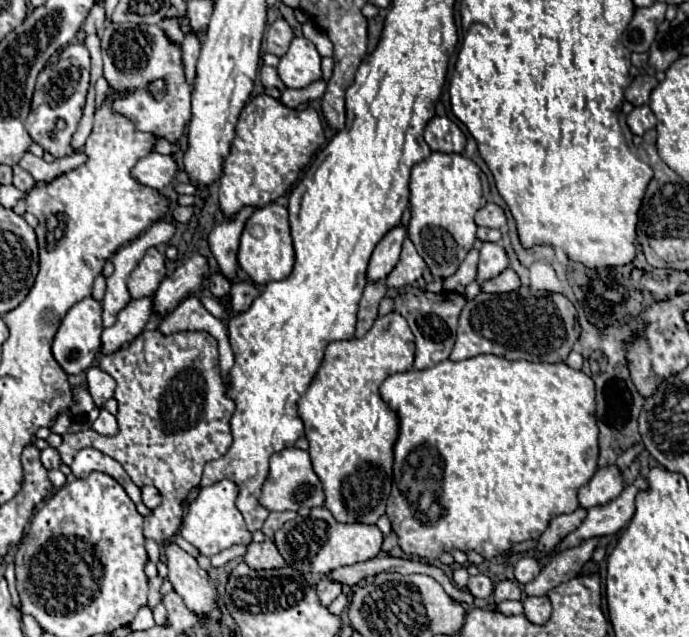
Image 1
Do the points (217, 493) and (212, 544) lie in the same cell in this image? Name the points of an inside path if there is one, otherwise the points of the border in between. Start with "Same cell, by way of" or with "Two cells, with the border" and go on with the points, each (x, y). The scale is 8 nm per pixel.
Same cell, by way of (217, 517)

